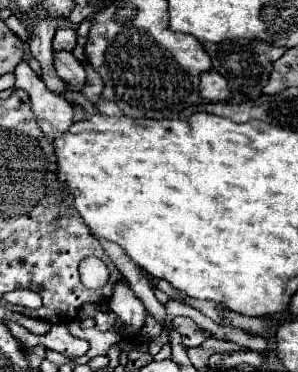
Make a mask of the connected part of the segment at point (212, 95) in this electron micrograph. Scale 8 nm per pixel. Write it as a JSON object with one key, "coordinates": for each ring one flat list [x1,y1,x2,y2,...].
{"coordinates":[[214,70,200,76,200,96,208,102,230,102,232,100,232,92,226,80]]}

